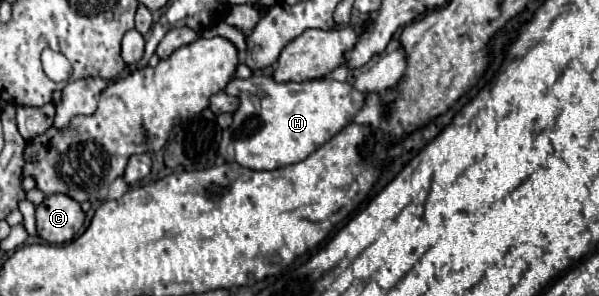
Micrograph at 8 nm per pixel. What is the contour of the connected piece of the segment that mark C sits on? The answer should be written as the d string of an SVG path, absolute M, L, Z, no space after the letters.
M46 195L36 207L36 231L52 243L68 243L84 225L84 211L68 195Z

